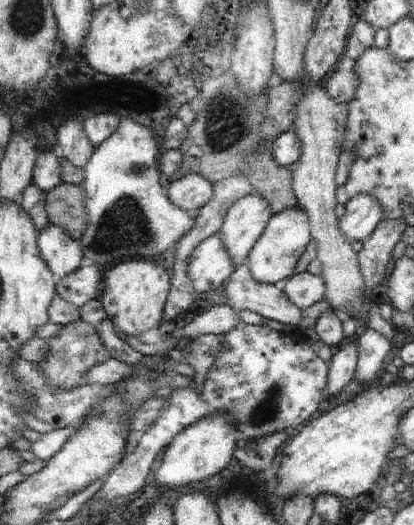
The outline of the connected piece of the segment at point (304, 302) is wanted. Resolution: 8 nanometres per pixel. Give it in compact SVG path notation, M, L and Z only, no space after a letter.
M305 271L288 279L282 290L294 306L304 310L325 299L327 285L322 276Z

